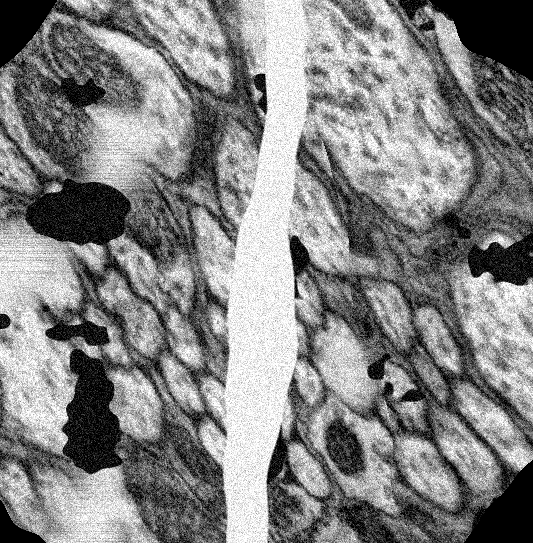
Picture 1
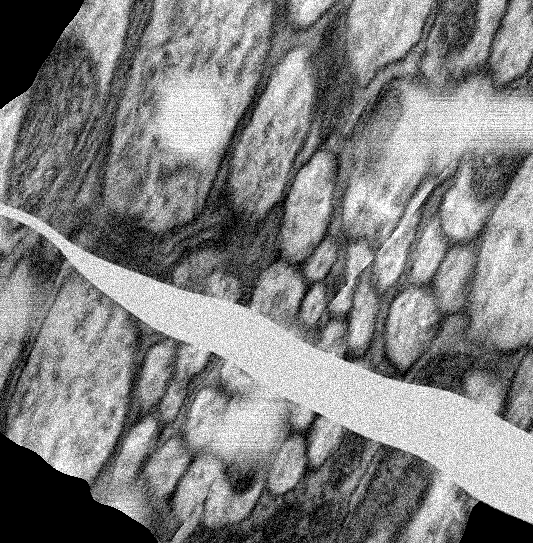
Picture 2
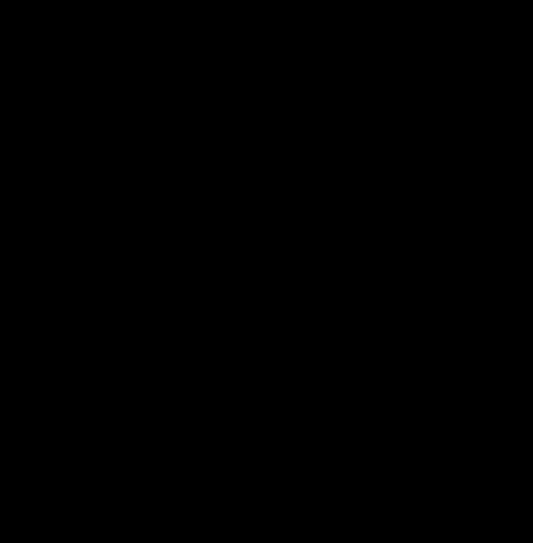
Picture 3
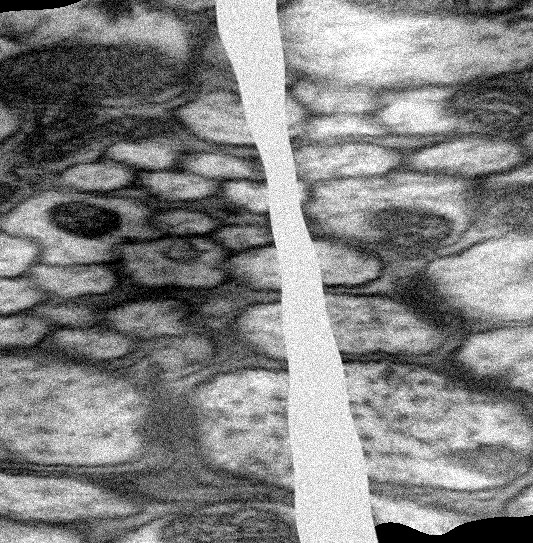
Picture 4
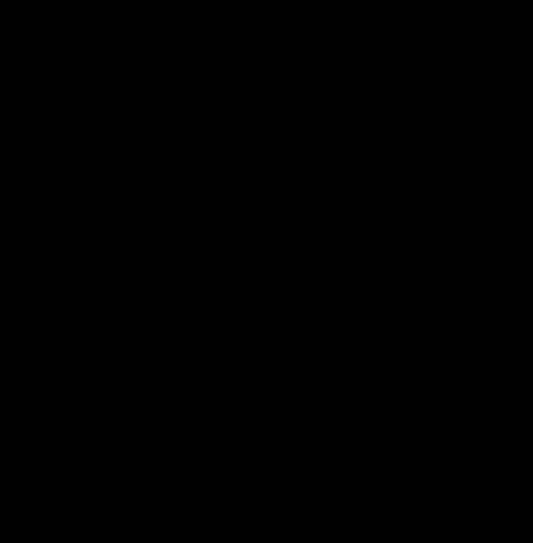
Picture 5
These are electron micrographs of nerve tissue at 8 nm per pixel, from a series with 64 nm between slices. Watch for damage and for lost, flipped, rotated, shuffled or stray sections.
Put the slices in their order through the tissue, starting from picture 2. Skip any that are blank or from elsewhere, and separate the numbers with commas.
2, 4, 1

